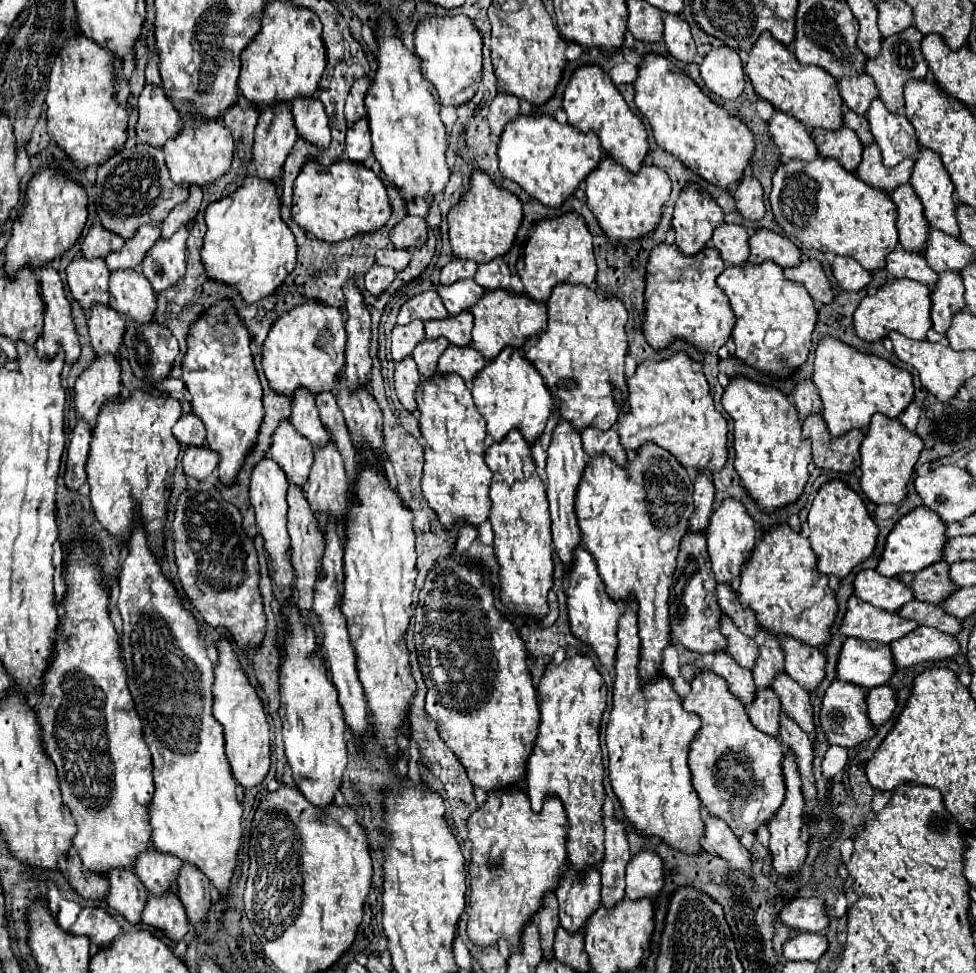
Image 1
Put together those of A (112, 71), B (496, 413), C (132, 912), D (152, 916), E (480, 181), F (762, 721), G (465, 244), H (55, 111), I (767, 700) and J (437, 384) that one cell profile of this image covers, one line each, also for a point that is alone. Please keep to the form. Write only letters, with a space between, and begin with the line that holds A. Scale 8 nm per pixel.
A H
B
C
D
E G
F I
J

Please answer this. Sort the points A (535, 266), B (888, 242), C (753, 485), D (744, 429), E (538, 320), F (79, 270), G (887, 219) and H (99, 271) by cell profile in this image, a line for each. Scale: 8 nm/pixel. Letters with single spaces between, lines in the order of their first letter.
A
B G
C D
E
F H

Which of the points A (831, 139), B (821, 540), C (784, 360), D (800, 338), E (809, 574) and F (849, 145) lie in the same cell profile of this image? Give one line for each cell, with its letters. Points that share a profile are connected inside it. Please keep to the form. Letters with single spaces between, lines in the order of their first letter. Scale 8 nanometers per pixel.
A F
B
C D
E

